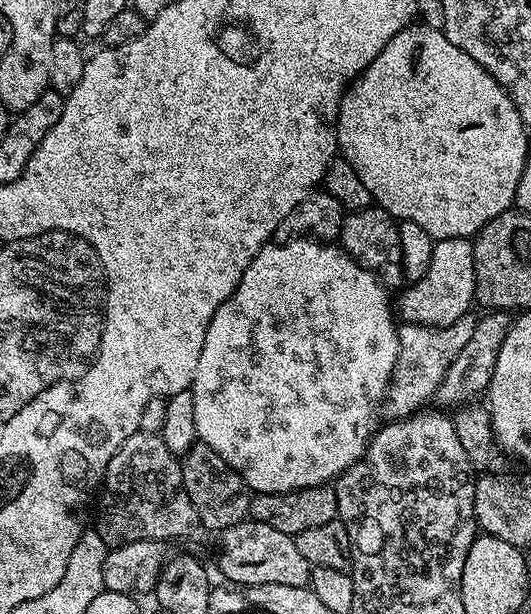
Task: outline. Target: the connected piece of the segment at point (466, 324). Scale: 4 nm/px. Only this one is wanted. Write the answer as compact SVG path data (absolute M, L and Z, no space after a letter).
M467 314L443 328L431 328L428 324L409 322L399 327L398 365L390 373L390 387L386 389L384 401L384 412L390 415L387 417L412 416L433 401L440 382L444 382L444 374L448 374L448 366L452 366L456 354L460 354L461 348L468 342L474 322L475 317Z

